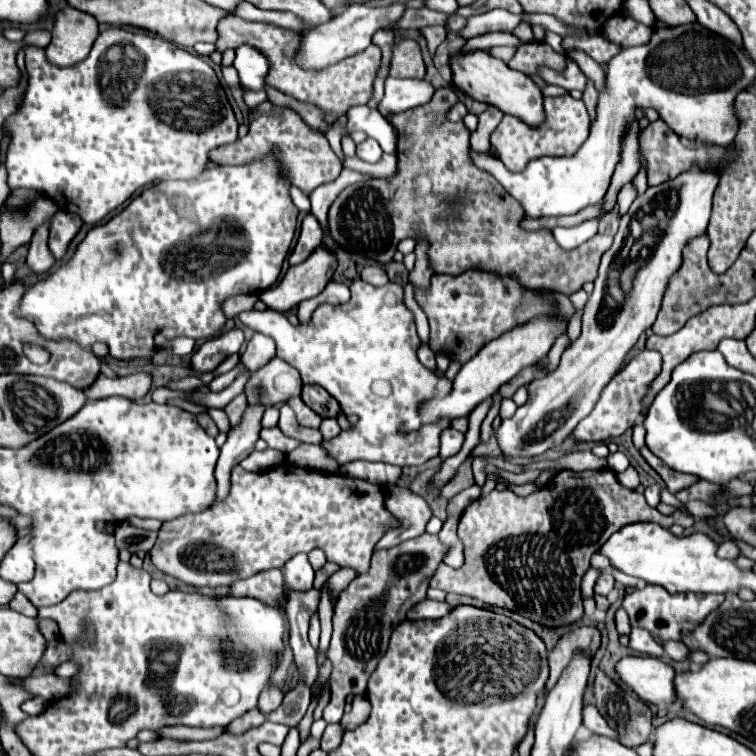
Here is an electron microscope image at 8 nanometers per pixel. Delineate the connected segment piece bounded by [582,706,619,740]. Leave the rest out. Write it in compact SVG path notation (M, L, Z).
M585 706L582 711L582 724L585 724L593 734L599 736L607 736L613 740L619 740L619 734L607 726L607 722L603 720L603 716L597 712L595 706Z

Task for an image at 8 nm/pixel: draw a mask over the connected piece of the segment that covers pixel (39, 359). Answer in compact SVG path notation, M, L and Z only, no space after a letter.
M27 344L27 346L25 346L25 354L27 354L27 358L29 358L33 364L45 364L45 362L49 360L47 350L43 350L41 346L35 346L35 344Z

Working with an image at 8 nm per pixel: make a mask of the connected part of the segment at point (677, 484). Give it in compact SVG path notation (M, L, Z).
M641 448L641 456L643 456L643 458L647 460L647 464L663 478L663 482L665 482L665 486L669 488L671 494L677 494L679 490L685 490L685 488L689 488L691 484L699 482L697 476L687 476L687 474L683 474L683 472L675 472L675 470L667 468L655 454L649 452L649 448Z

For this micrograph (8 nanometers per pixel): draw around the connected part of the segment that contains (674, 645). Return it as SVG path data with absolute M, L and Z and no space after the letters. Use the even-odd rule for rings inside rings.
M669 640L669 642L663 644L663 648L665 648L665 652L669 654L671 660L687 660L691 656L691 648L687 648L683 642Z

